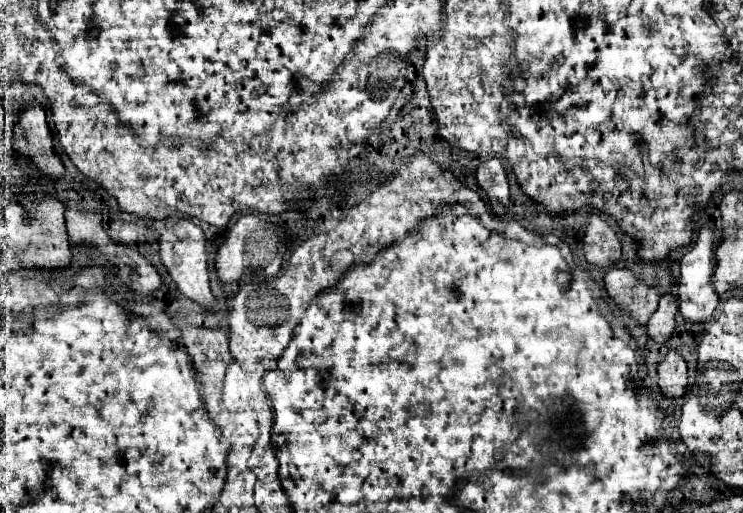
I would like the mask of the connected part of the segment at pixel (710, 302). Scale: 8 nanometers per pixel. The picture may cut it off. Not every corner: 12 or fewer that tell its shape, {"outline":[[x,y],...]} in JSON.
{"outline":[[705,225],[681,259],[679,311],[707,321],[719,297],[709,277],[717,249]]}

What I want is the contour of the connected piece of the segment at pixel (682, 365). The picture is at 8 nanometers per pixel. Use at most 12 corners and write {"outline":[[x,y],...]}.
{"outline":[[669,351],[657,367],[665,397],[679,399],[687,391],[687,363]]}

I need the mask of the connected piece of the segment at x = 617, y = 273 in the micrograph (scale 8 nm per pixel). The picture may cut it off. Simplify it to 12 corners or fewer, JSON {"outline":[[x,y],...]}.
{"outline":[[629,269],[603,277],[617,307],[645,327],[657,309],[657,291]]}

